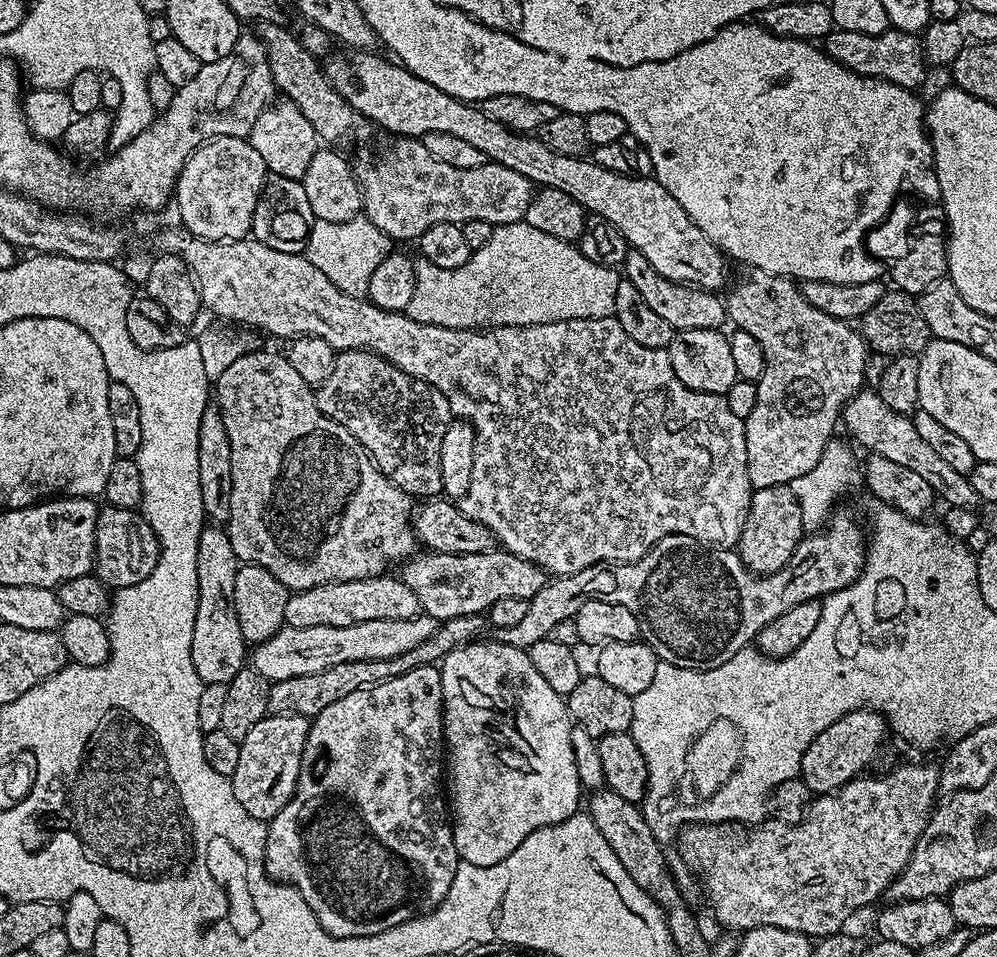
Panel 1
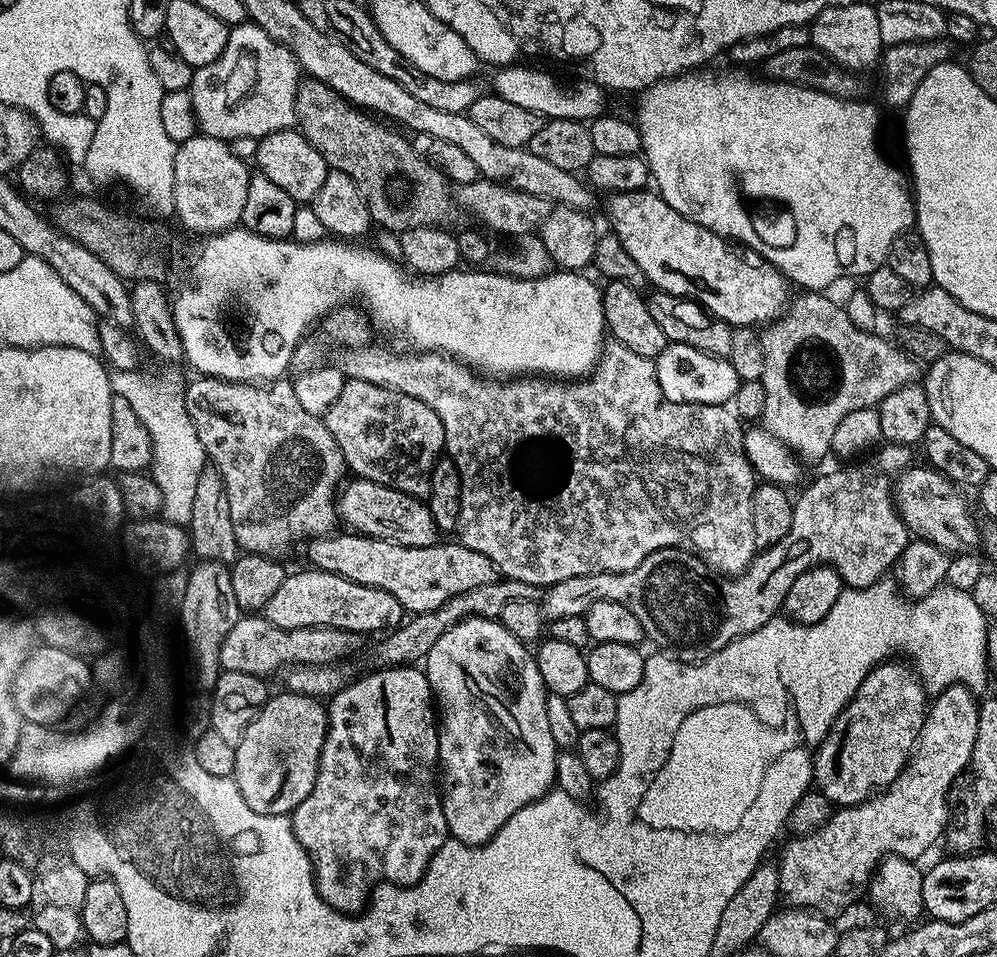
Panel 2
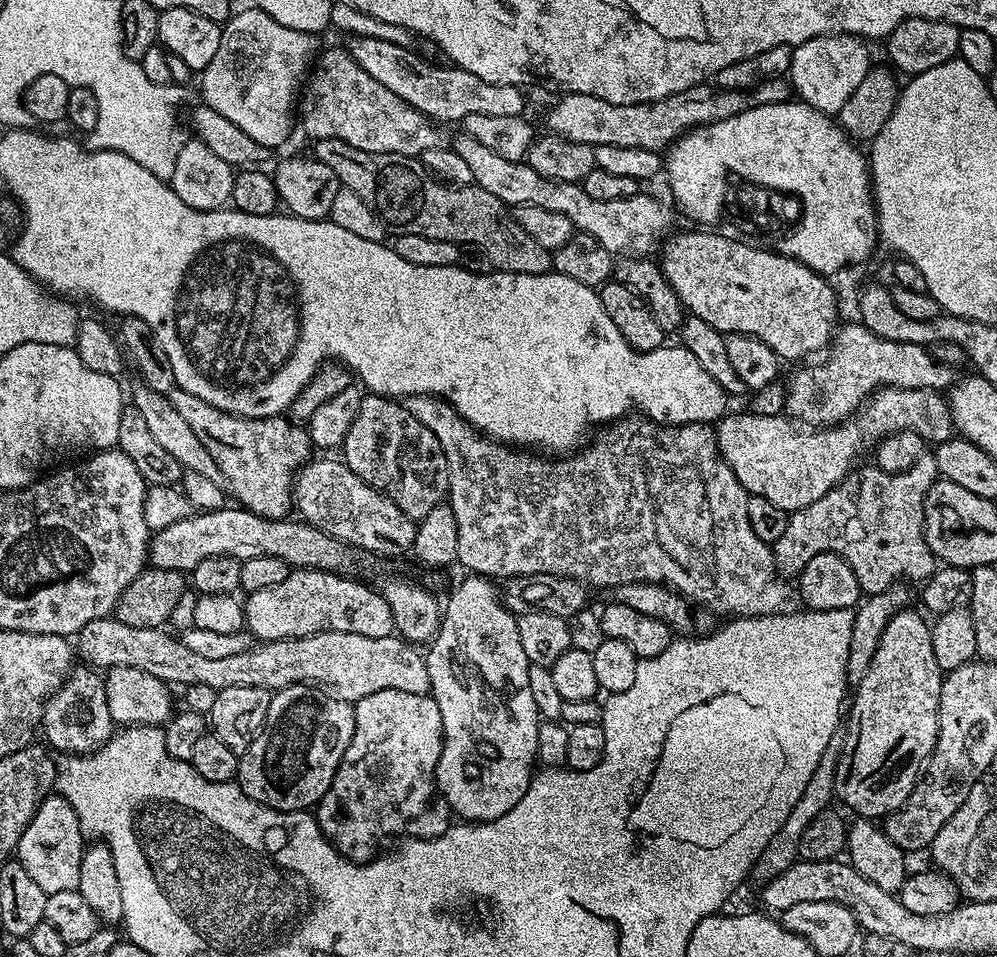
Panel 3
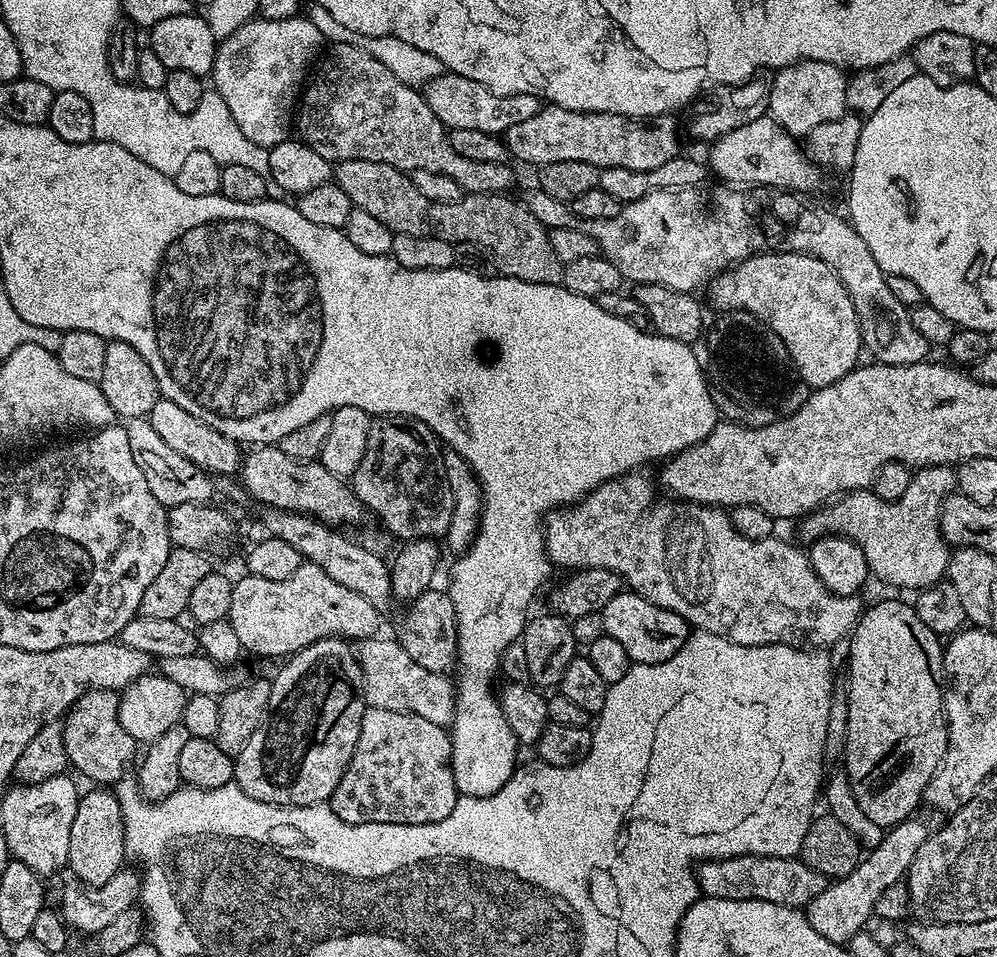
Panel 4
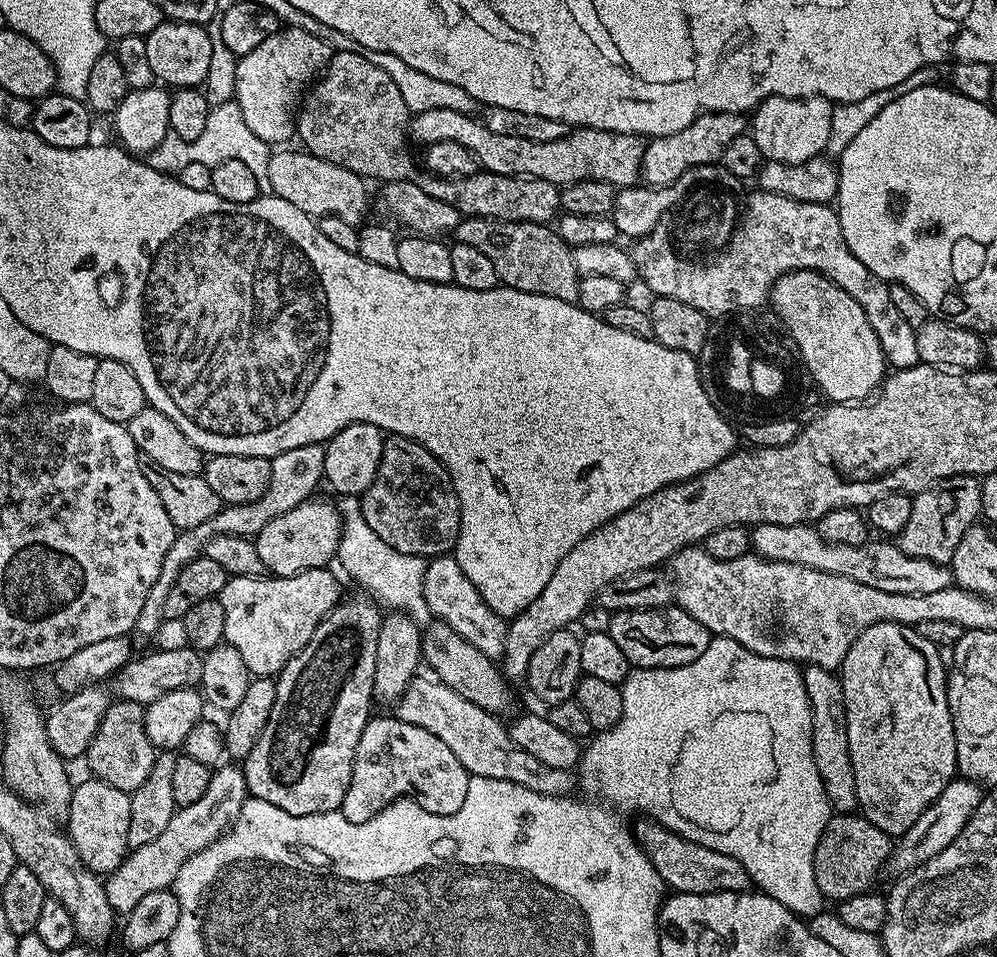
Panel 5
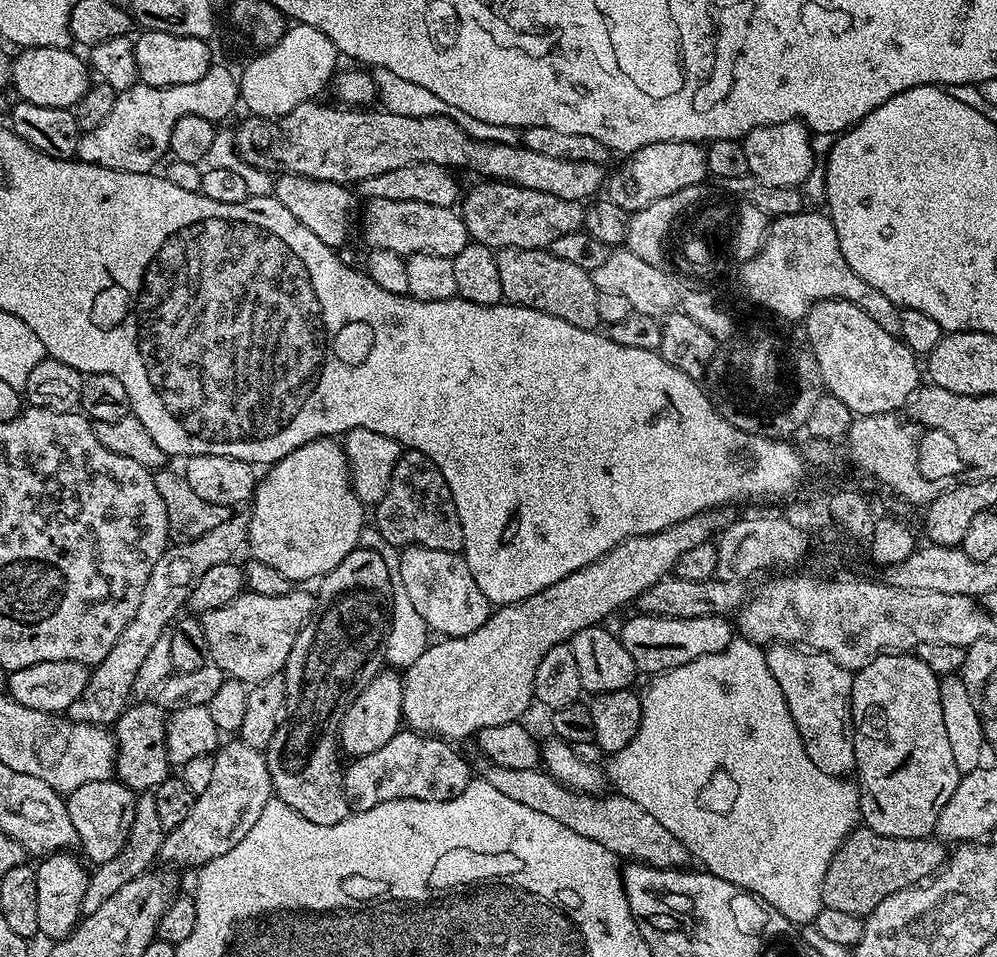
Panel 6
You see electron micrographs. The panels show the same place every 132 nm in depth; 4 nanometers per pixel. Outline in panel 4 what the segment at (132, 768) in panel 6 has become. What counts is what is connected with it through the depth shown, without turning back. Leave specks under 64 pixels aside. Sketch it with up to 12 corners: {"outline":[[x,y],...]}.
{"outline":[[90,690],[62,720],[69,765],[100,786],[125,779],[138,748],[119,695]]}

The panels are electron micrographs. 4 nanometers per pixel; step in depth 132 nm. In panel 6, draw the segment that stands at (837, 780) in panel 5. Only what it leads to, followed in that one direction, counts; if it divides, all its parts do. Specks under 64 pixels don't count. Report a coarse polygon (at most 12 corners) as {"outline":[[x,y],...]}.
{"outline":[[765,651],[810,762],[856,771],[852,678],[825,652]]}

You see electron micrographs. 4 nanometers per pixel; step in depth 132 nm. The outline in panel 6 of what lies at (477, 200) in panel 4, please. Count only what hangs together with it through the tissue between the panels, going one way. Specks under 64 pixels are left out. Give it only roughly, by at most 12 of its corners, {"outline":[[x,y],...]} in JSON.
{"outline":[[547,248],[496,252],[510,304],[595,329],[592,274]]}

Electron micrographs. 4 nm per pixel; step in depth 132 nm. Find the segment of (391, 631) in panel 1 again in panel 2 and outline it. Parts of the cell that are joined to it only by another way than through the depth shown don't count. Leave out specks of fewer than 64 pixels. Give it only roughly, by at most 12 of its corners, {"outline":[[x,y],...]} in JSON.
{"outline":[[241,615],[220,667],[268,678],[336,664],[360,644],[337,628],[282,630]]}

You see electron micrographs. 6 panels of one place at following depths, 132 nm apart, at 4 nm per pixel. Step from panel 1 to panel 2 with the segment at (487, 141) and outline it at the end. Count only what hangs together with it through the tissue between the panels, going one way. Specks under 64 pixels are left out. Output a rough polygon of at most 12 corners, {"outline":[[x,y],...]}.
{"outline":[[655,191],[613,192],[611,231],[653,289],[733,328],[784,315],[790,282]]}

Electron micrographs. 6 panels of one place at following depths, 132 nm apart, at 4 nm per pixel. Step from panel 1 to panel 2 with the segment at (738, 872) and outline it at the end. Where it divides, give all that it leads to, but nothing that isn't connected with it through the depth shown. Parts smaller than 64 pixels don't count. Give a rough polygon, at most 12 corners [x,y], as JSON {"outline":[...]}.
{"outline":[[951,684],[887,788],[778,859],[785,905],[824,910],[950,819],[980,704]]}

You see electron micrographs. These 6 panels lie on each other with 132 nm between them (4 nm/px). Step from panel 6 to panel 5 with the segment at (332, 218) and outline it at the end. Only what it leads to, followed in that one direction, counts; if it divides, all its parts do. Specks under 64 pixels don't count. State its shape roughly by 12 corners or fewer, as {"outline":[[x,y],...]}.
{"outline":[[307,150],[272,152],[273,195],[361,225],[364,178]]}

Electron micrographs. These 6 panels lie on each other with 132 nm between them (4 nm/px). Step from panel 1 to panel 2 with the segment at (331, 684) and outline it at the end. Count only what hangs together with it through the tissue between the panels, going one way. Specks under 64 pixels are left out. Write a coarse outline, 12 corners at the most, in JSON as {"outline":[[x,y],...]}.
{"outline":[[497,578],[413,615],[376,648],[377,665],[415,665],[450,626],[494,620],[506,602],[540,600],[530,582]]}

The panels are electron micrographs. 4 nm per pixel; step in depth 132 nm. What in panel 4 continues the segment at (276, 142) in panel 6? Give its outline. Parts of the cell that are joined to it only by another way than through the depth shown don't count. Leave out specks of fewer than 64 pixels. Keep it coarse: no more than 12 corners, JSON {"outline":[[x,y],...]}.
{"outline":[[544,106],[502,133],[524,164],[658,170],[681,155],[672,114]]}

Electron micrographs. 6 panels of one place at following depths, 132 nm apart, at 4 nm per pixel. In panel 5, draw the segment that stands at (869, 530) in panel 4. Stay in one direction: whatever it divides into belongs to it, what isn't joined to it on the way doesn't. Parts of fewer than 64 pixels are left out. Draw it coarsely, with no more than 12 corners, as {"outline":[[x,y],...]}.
{"outline":[[951,476],[912,496],[894,543],[951,565],[980,515],[980,480]]}

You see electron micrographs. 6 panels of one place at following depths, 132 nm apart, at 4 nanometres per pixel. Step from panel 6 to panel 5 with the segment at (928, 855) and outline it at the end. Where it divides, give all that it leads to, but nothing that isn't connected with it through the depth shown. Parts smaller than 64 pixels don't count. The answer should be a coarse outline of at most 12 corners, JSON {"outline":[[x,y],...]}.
{"outline":[[836,814],[814,854],[825,901],[869,891],[894,847],[863,814]]}

